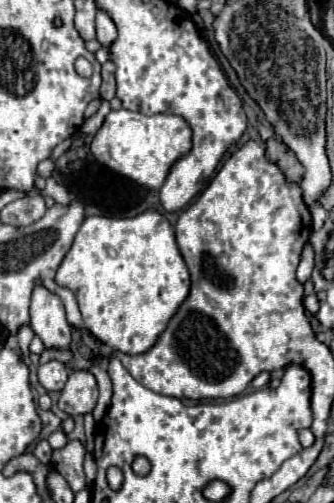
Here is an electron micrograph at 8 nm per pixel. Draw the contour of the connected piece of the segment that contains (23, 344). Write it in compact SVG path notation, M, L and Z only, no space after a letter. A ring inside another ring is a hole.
M21 327L21 329L19 329L19 347L21 347L21 353L23 353L25 357L29 357L31 337L33 337L33 331L31 331L29 327Z

